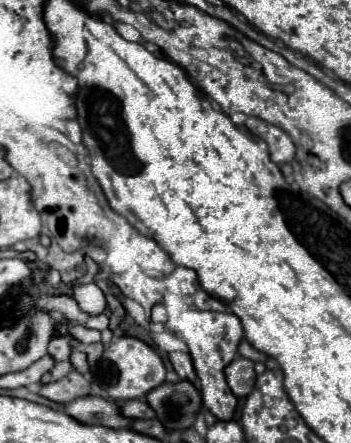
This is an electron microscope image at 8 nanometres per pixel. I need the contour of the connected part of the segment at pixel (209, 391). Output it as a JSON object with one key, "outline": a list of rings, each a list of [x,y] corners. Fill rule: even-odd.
{"outline":[[[184,309],[184,311],[170,311],[166,327],[190,347],[190,355],[194,359],[196,373],[200,377],[200,391],[204,397],[204,407],[210,409],[220,421],[232,421],[234,411],[236,411],[236,395],[230,391],[226,383],[224,367],[236,357],[236,349],[242,339],[240,319],[234,313]]]}

